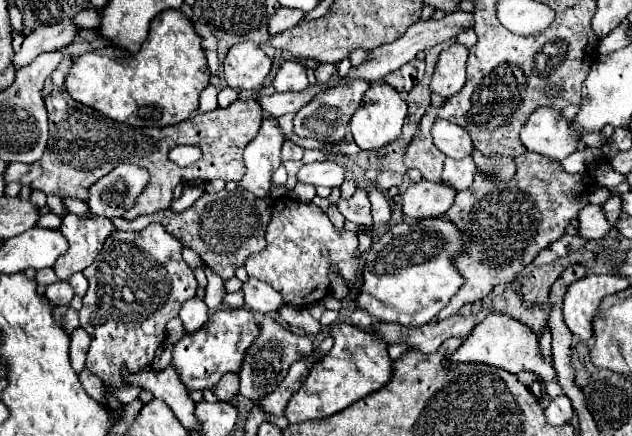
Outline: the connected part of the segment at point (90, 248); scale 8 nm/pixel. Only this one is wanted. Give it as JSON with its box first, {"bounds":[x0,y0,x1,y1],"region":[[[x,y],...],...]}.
{"bounds":[54,213,116,281],"region":[[[68,213],[62,219],[60,231],[68,239],[70,249],[56,261],[54,271],[58,271],[56,275],[62,281],[68,281],[72,273],[84,271],[88,265],[92,265],[104,241],[116,229],[114,229],[114,223],[106,217],[98,217],[92,213],[86,217],[78,217]]]}

